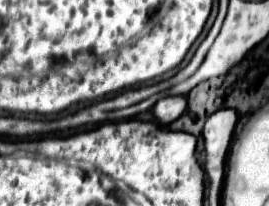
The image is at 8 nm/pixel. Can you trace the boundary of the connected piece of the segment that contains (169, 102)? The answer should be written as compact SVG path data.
M167 96L153 106L153 116L159 124L171 124L187 108L187 96Z

